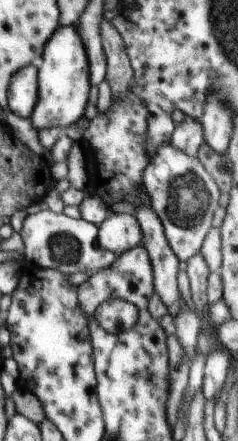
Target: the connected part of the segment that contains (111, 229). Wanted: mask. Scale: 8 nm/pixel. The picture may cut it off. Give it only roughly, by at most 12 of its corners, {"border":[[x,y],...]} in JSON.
{"border":[[114,213],[97,242],[116,257],[142,244],[134,216]]}

